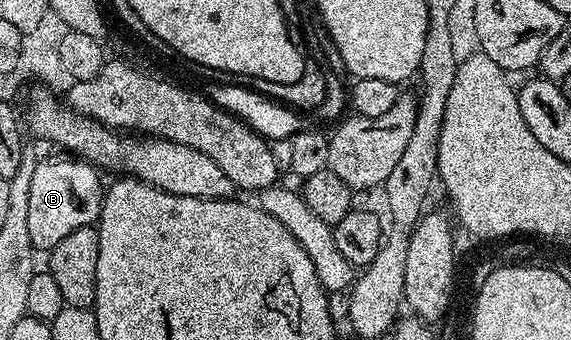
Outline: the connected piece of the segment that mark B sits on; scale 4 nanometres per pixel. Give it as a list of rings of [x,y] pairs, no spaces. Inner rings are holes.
[[[42,156],[31,174],[27,228],[31,234],[33,248],[37,251],[53,249],[62,239],[67,239],[71,231],[79,231],[79,227],[93,225],[101,215],[102,174],[89,162],[76,156],[61,156],[65,157]]]

